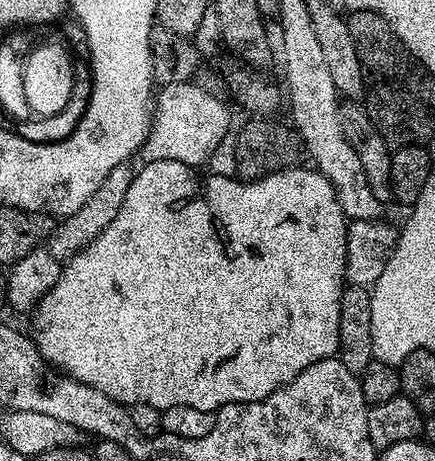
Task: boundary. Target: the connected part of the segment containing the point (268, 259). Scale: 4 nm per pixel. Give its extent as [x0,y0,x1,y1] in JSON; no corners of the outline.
[30,161,349,413]

